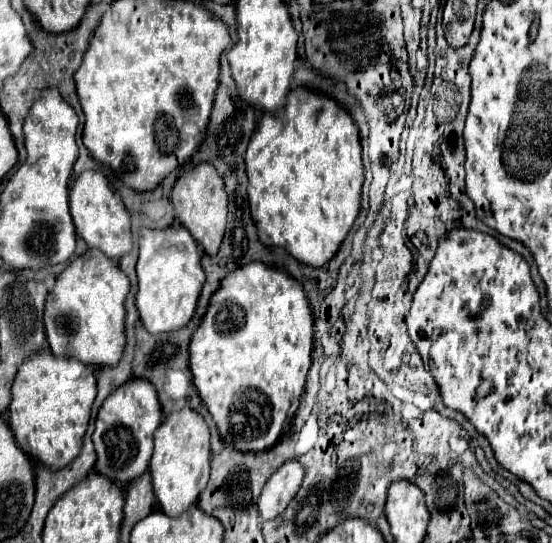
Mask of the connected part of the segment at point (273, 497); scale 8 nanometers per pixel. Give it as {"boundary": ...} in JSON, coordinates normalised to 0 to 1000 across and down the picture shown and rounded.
{"boundary":[[[527,845],[520,849],[513,860],[505,860],[487,886],[476,897],[476,908],[469,915],[469,945],[476,956],[491,956],[502,952],[509,941],[516,941],[516,934],[524,930],[524,923],[538,912],[545,890],[553,878],[553,860]]]}

